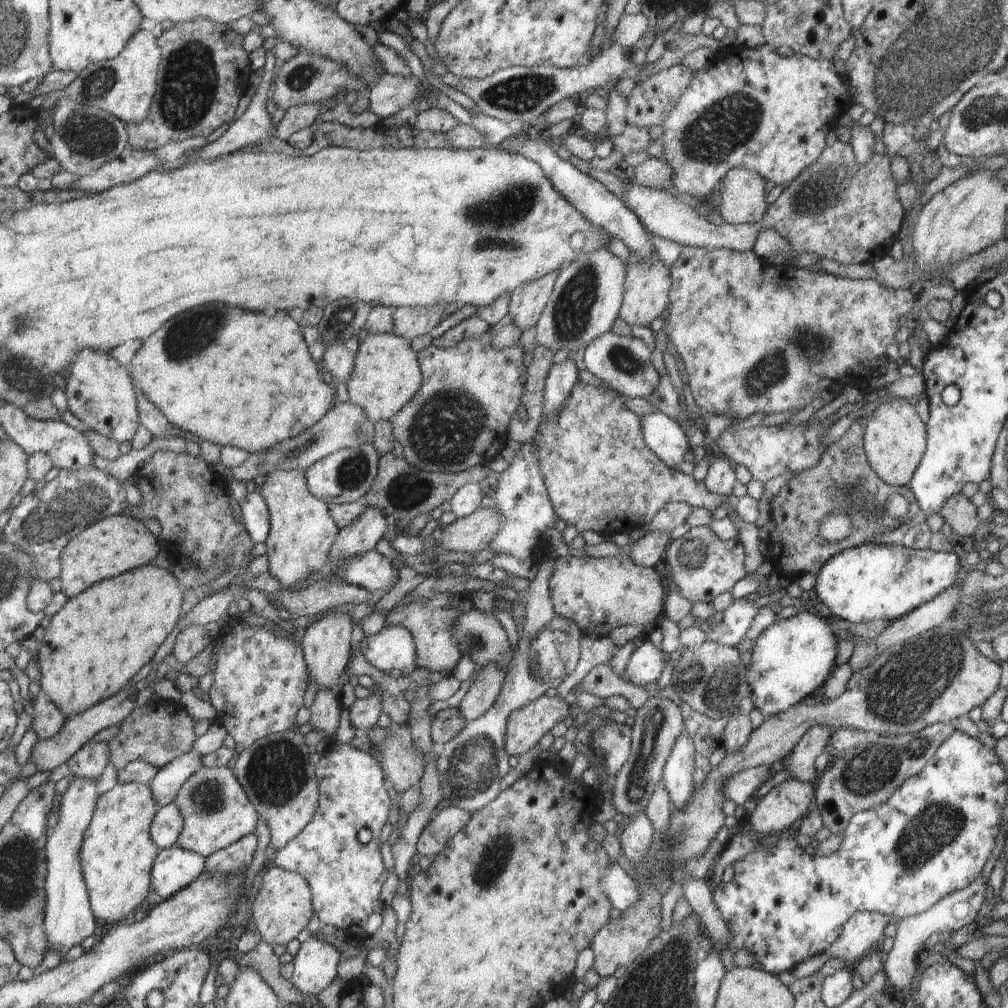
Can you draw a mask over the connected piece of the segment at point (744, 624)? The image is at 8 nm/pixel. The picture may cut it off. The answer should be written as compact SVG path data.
M744 598L734 599L724 611L724 619L716 622L707 634L708 641L716 641L718 644L737 647L751 627L752 621L760 609L754 601Z

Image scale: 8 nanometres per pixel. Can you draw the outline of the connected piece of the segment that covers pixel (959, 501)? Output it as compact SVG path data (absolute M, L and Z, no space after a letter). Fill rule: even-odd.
M962 493L952 495L942 505L940 514L945 522L966 539L975 534L976 528L982 522L976 514L977 508L969 498Z

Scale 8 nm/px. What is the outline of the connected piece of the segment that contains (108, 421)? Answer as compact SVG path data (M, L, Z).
M81 350L78 354L75 354L75 359L71 362L71 365L68 365L64 375L67 408L78 420L84 422L88 428L103 434L106 438L111 438L118 444L130 442L134 438L134 433L138 430L141 422L133 380L129 375L127 366L118 363L110 352L99 353L95 350Z

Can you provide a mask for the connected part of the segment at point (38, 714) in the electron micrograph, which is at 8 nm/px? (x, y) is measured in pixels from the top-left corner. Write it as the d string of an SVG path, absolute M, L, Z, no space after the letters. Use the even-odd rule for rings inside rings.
M42 690L38 693L34 703L32 727L38 735L38 739L50 738L62 728L67 718Z

